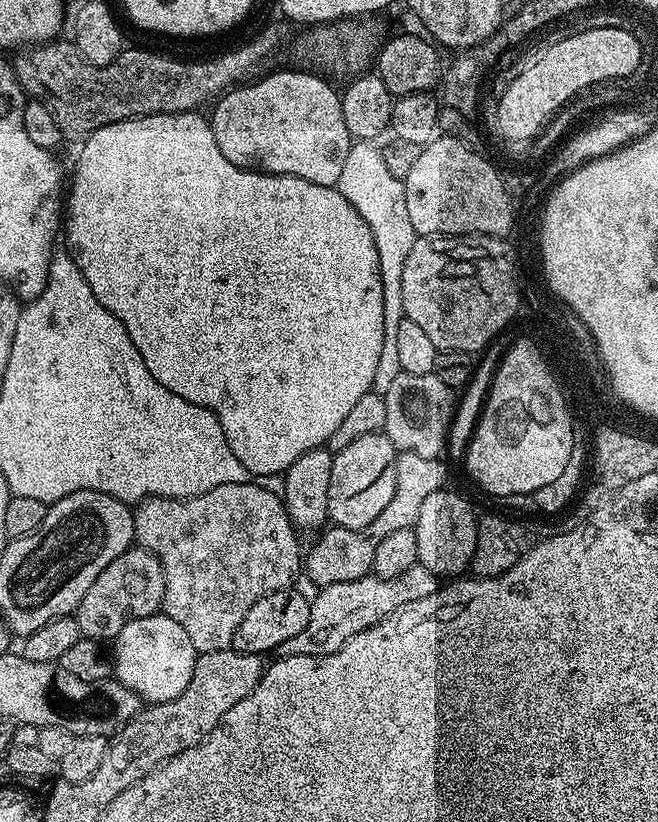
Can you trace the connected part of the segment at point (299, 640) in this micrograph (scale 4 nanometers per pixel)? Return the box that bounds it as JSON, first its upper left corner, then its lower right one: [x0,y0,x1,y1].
[275,562,438,656]

